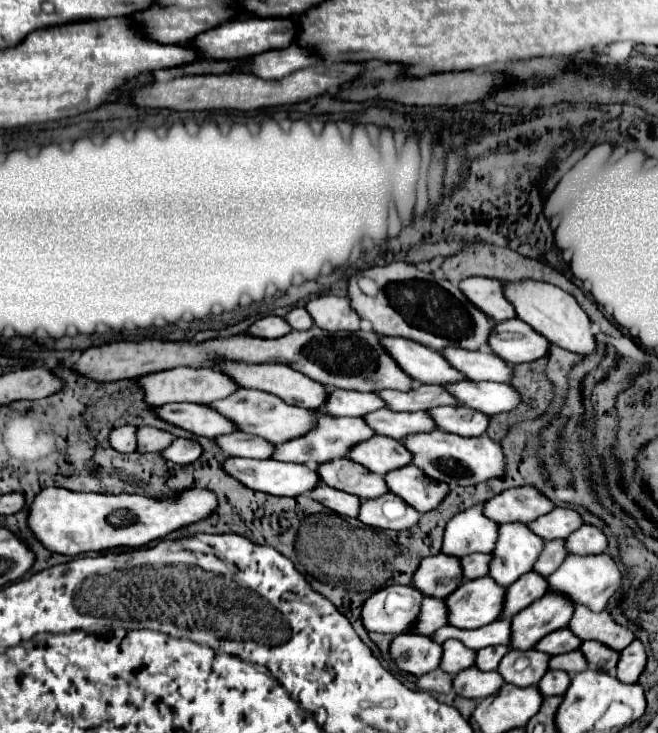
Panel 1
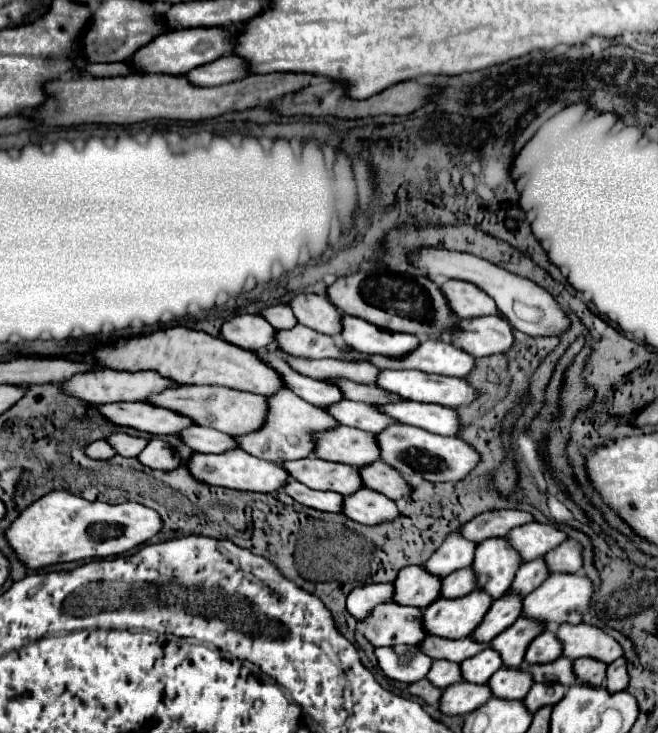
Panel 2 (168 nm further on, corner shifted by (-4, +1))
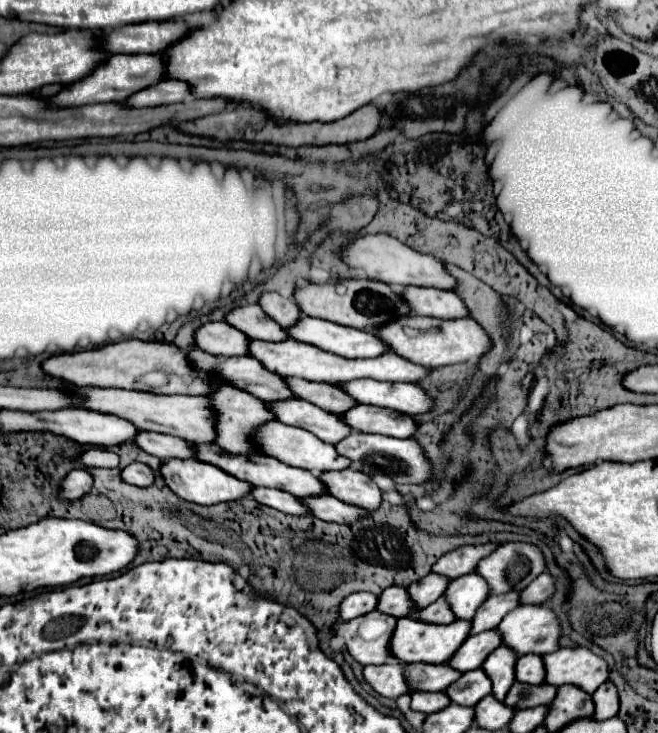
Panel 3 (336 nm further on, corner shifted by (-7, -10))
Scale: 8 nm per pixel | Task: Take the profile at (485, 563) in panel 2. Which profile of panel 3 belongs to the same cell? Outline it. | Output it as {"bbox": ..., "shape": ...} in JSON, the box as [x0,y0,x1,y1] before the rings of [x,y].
{"bbox":[444,573,488,619],"shape":[[[476,573],[462,575],[448,583],[444,595],[456,619],[470,619],[488,597],[486,581]]]}

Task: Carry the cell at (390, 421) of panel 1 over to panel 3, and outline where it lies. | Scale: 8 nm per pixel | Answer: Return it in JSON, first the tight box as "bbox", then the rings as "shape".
{"bbox":[270,397,352,445],"shape":[[[296,397],[270,403],[270,411],[278,415],[280,423],[302,427],[330,445],[352,433],[350,427],[338,419],[338,415],[330,415],[328,411],[322,411],[320,407],[314,407],[312,403],[306,403]]]}

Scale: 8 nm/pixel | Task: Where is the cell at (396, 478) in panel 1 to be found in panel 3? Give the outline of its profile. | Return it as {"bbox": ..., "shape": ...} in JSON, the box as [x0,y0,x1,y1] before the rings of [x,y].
{"bbox":[320,469,382,509],"shape":[[[342,469],[342,471],[326,471],[320,473],[322,483],[330,487],[330,495],[336,499],[348,499],[346,503],[362,507],[362,509],[378,509],[382,501],[382,491],[378,485],[364,473]]]}

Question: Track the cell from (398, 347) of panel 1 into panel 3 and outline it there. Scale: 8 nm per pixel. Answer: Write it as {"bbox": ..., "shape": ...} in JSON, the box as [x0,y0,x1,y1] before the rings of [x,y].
{"bbox":[286,317,388,359],"shape":[[[302,317],[302,321],[294,325],[296,327],[286,329],[292,339],[310,343],[322,351],[330,351],[346,359],[376,357],[388,351],[388,347],[368,331],[354,331],[352,327],[342,327],[338,323],[314,317]]]}

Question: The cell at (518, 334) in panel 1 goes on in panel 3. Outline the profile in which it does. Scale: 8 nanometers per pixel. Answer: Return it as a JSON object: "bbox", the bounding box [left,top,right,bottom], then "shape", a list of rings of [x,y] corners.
{"bbox":[374,315,490,367],"shape":[[[410,315],[410,319],[396,319],[396,323],[388,323],[386,327],[382,327],[382,331],[374,331],[374,335],[378,335],[378,339],[384,339],[382,343],[390,347],[390,353],[398,353],[404,359],[410,359],[412,363],[424,367],[476,361],[490,347],[488,335],[474,319],[430,319]]]}

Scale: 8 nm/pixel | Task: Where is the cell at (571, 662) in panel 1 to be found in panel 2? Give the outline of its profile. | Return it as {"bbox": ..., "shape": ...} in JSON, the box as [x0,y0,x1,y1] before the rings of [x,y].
{"bbox":[521,658,575,686],"shape":[[[557,658],[555,662],[549,662],[549,664],[539,664],[539,666],[531,666],[531,664],[523,664],[521,668],[523,670],[531,670],[535,682],[561,682],[563,686],[571,686],[575,684],[575,672],[571,672],[571,660],[563,660]]]}

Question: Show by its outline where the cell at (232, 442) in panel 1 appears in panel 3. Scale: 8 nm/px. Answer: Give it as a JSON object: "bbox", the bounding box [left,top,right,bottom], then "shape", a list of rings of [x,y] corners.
{"bbox":[132,431,194,461],"shape":[[[142,431],[140,435],[134,435],[134,441],[132,443],[138,449],[142,449],[144,453],[150,453],[150,455],[162,459],[162,461],[168,461],[172,457],[178,457],[178,459],[194,459],[192,443],[190,441],[184,441],[184,439],[170,437],[170,435]]]}

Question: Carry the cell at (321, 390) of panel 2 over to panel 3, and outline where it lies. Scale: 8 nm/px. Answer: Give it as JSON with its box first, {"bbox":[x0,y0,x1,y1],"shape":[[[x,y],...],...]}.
{"bbox":[186,345,294,401],"shape":[[[190,345],[186,349],[186,357],[190,357],[194,369],[200,369],[206,375],[214,375],[218,379],[232,377],[232,387],[248,391],[250,395],[258,395],[258,399],[262,401],[278,401],[294,397],[280,375],[266,371],[252,357],[220,359],[218,355],[206,355],[196,345]]]}

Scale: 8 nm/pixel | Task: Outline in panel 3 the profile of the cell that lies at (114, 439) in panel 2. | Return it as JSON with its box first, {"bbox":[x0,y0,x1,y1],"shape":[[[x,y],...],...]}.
{"bbox":[76,447,118,469],"shape":[[[92,447],[88,451],[82,451],[76,457],[76,461],[82,467],[104,467],[104,469],[118,467],[118,455],[114,455],[110,451],[104,451],[104,449],[98,449],[98,447]]]}

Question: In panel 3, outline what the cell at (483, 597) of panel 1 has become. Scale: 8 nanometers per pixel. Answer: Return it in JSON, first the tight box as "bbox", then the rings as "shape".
{"bbox":[390,617,470,663],"shape":[[[404,617],[398,619],[394,637],[390,639],[390,655],[398,659],[398,663],[446,663],[450,655],[466,641],[470,633],[470,621],[454,621],[450,625],[430,625],[430,623],[418,623],[418,619]]]}

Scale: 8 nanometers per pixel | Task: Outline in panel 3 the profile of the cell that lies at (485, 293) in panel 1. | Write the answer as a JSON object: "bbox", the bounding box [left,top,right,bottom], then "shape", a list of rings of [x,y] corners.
{"bbox":[402,287,468,319],"shape":[[[404,287],[402,299],[410,303],[410,311],[414,311],[414,315],[428,315],[428,317],[440,317],[440,319],[468,317],[466,305],[458,299],[454,291]]]}

